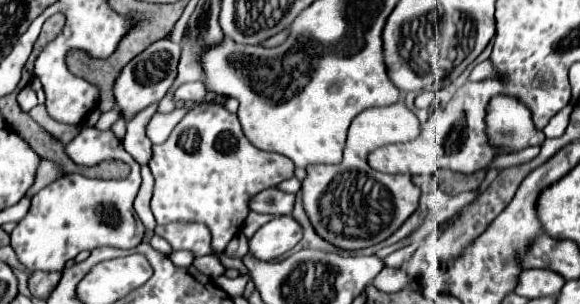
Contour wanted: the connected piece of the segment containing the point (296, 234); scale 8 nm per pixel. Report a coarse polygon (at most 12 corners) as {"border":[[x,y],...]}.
{"border":[[276,216],[250,238],[250,254],[272,260],[302,240],[292,216]]}

